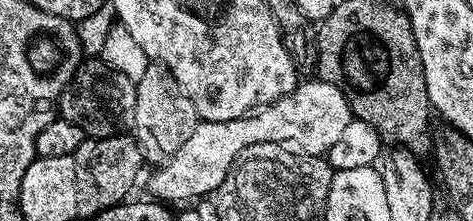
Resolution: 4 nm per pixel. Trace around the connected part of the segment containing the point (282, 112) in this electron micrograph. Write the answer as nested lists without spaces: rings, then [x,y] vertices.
[[[318,79],[300,80],[292,93],[285,94],[271,105],[260,105],[244,117],[228,121],[200,121],[181,149],[154,170],[156,173],[147,181],[151,188],[150,196],[163,203],[195,203],[206,193],[207,196],[214,194],[241,151],[257,143],[290,143],[304,155],[327,155],[352,119],[347,94],[333,87],[333,83]]]

